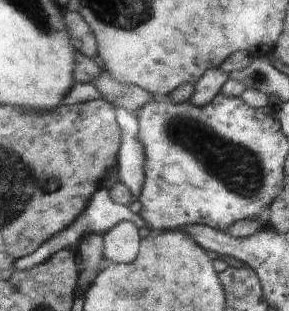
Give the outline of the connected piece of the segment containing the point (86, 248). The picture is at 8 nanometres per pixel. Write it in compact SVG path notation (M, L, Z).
M88 233L82 243L80 243L79 256L85 266L84 275L81 275L79 289L88 289L94 284L94 279L98 277L101 271L106 267L105 257L105 235L100 233Z

